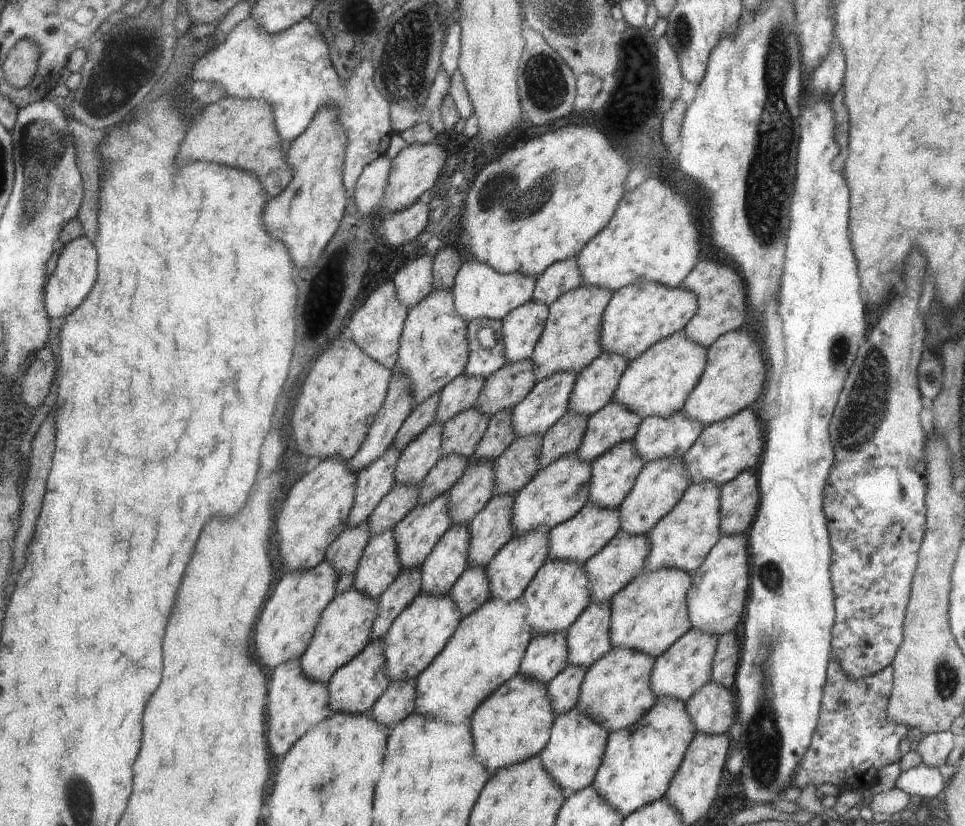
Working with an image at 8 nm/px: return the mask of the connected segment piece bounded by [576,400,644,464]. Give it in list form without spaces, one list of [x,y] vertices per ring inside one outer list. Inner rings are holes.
[[[610,401],[600,411],[589,416],[587,427],[577,452],[591,464],[622,441],[632,441],[643,416],[618,401]]]

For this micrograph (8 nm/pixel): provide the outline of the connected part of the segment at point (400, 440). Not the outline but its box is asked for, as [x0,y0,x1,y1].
[392,391,441,450]

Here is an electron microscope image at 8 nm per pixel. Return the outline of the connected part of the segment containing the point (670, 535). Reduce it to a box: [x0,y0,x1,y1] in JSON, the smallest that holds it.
[647,481,722,573]

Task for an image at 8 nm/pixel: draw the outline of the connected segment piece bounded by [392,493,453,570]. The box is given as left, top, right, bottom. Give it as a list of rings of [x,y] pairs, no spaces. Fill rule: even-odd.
[[[442,493],[434,500],[429,500],[425,503],[420,502],[409,512],[406,518],[392,528],[395,541],[398,544],[399,561],[402,564],[402,570],[414,567],[420,568],[421,564],[432,554],[436,544],[444,538],[445,532],[453,526],[447,500],[448,493]]]

